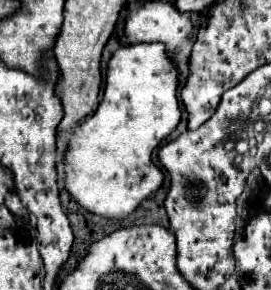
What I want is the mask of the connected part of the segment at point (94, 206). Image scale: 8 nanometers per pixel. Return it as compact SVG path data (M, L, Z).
M159 42L133 44L119 48L107 68L107 86L103 98L91 118L81 122L69 136L69 150L65 154L65 188L73 200L89 212L95 212L107 219L124 219L129 216L151 192L155 192L161 182L161 170L151 164L151 152L161 140L175 130L181 120L181 110L177 102L177 70L165 54L165 46Z

